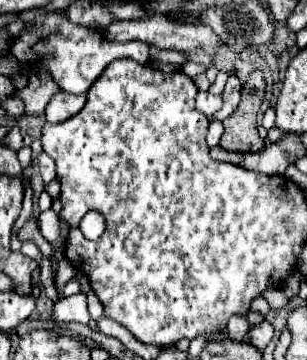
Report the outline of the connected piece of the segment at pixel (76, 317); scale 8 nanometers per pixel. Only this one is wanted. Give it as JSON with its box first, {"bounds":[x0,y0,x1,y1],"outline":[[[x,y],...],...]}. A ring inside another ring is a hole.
{"bounds":[48,294,90,324],"outline":[[[74,294],[60,298],[48,318],[52,324],[90,324],[90,314],[86,308],[86,294]]]}

